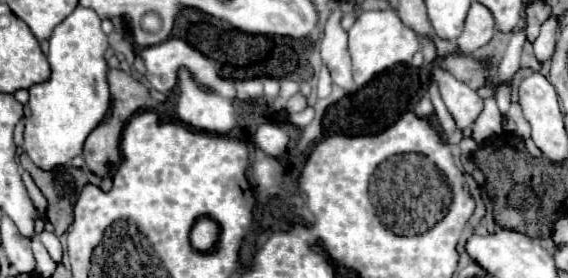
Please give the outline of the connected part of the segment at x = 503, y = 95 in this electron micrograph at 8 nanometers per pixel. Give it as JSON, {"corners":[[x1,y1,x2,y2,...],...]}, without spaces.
{"corners":[[507,84,497,88,497,104,499,104,501,116,503,116,503,122,505,122,505,114,507,114,509,104,511,104,511,96,509,96,509,86,507,86]]}

